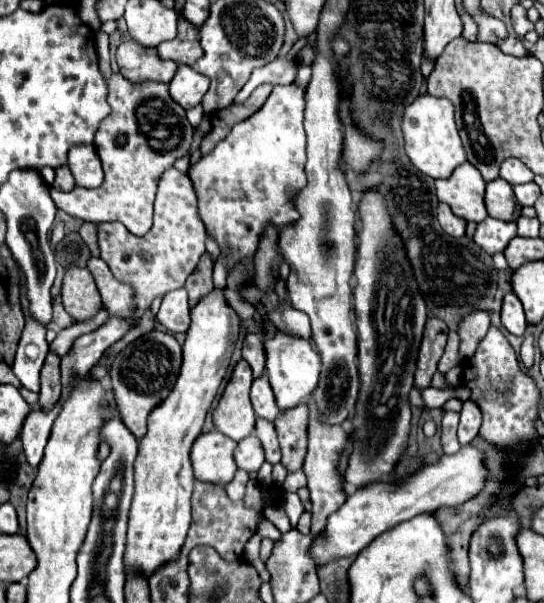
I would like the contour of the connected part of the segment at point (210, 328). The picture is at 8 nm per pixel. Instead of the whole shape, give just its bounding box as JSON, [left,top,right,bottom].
[124,289,240,579]

